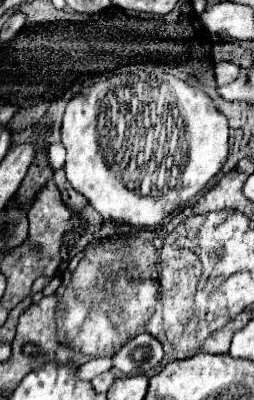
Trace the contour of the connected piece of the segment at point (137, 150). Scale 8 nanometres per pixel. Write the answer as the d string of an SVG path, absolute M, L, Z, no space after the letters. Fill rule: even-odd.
M142 66L138 72L132 72L130 68L126 68L118 76L102 80L90 88L84 88L68 102L60 132L62 132L62 144L66 148L66 168L64 170L66 170L66 176L68 176L68 182L72 184L72 188L76 192L80 192L82 196L86 196L90 206L94 206L94 210L98 214L102 214L106 220L122 222L122 224L130 224L130 226L140 226L140 228L156 226L166 216L172 216L174 212L178 212L190 198L194 198L198 192L202 192L208 186L208 182L222 170L222 166L228 158L228 120L226 120L226 116L216 110L214 102L204 92L194 90L192 86L184 84L182 80L164 72L162 68Z

